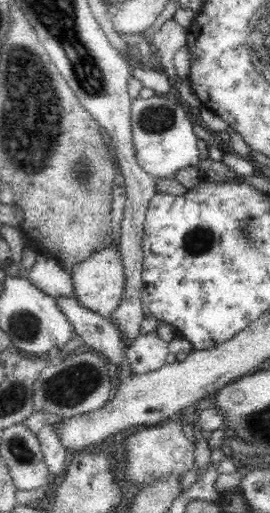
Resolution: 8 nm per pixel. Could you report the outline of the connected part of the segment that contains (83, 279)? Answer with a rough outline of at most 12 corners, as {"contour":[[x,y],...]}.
{"contour":[[107,244],[72,269],[74,297],[111,320],[123,299],[119,245]]}

